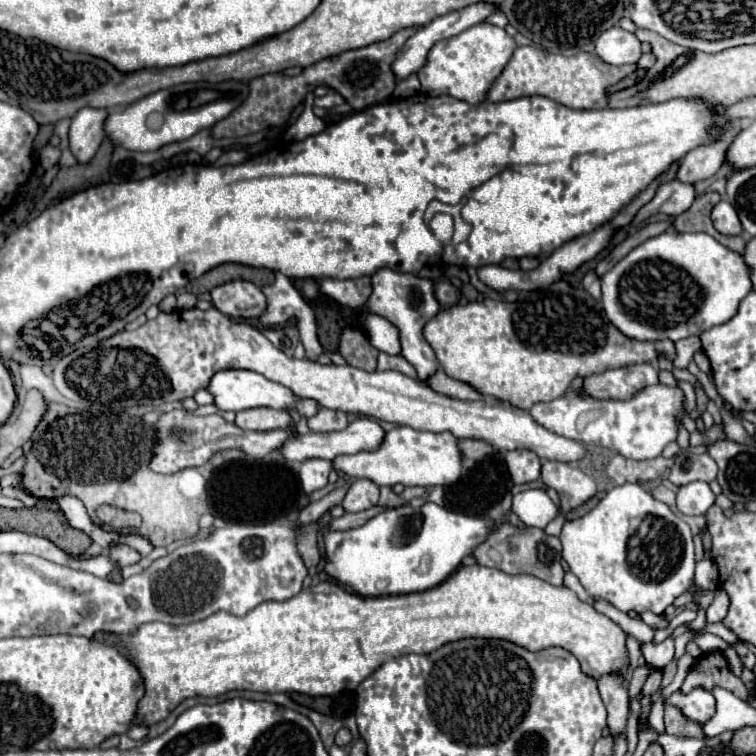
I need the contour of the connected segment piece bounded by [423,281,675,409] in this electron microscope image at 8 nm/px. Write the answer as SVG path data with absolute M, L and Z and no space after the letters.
M557 281L551 289L541 293L521 293L513 303L483 299L441 309L425 325L423 337L437 353L437 359L449 377L473 385L483 395L511 401L511 405L519 405L519 409L531 409L535 403L553 401L555 397L565 395L575 375L589 377L595 371L603 373L603 369L619 365L655 363L661 353L669 359L675 357L675 345L669 339L635 341L625 337L615 325L611 325L599 303L595 303L587 291L573 289L565 281Z

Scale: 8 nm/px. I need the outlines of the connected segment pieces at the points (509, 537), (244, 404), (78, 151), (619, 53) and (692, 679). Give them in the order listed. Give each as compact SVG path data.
M511 523L501 525L495 529L479 549L475 549L473 557L479 565L501 569L509 575L533 575L539 577L551 585L563 585L563 567L561 567L561 547L549 547L547 535L543 529L529 527L529 529L517 529Z
M223 369L217 371L207 385L207 391L213 395L213 403L215 407L219 407L221 411L243 411L243 409L253 409L253 407L271 407L271 409L289 409L289 407L297 407L299 413L303 417L313 417L319 411L319 405L311 399L299 399L291 393L291 389L265 379L263 375L255 373L255 371L247 371L247 369Z
M83 107L71 123L69 129L69 147L79 163L89 163L91 157L97 153L101 141L105 139L105 119L107 109L93 109Z
M617 25L601 33L601 37L595 41L595 53L609 65L637 63L643 55L637 35Z
M711 651L707 655L701 655L701 657L695 659L691 671L687 673L687 677L681 685L681 691L689 693L697 687L707 689L707 691L713 691L715 687L721 687L721 689L731 691L739 699L749 697L749 689L745 687L741 677L731 673L729 663L727 663L727 659L721 651Z

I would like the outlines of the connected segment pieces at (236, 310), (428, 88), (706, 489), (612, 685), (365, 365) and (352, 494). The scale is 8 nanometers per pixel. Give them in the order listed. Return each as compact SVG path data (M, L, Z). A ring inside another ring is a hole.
M235 279L215 287L211 291L211 297L221 313L235 319L261 317L267 309L265 293L251 281L243 281L243 279Z
M489 23L473 25L471 29L465 29L463 33L433 45L427 65L417 73L421 81L421 93L451 95L471 105L483 103L487 99L489 87L501 75L501 71L509 63L515 49L517 45L513 37L507 35L505 29L489 25Z
M705 481L687 483L677 493L677 507L685 515L705 515L713 503L715 495Z
M607 675L597 681L601 699L607 707L607 727L609 735L617 739L627 725L627 713L629 713L629 697L623 681L617 675Z
M347 327L343 331L341 343L339 343L339 353L347 359L349 365L365 369L365 371L375 371L377 349L369 345L361 327Z
M355 479L341 503L341 507L347 513L365 511L369 507L375 507L379 501L379 487L369 479Z

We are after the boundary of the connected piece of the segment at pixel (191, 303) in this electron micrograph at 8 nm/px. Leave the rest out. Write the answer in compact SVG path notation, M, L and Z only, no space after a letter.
M183 291L183 293L179 293L179 295L177 295L178 310L183 311L193 309L193 307L195 307L195 303L197 303L197 297L195 297L193 293L187 293L187 291Z

